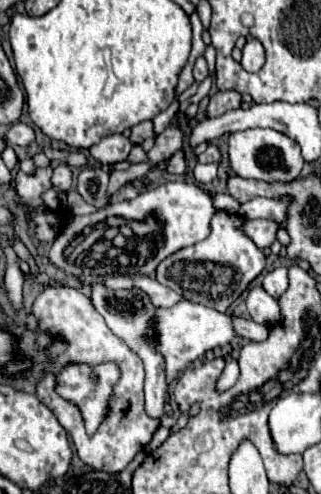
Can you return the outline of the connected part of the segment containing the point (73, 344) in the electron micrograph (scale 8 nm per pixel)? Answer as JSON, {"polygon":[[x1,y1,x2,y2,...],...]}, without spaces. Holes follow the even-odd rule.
{"polygon":[[63,286,63,288,45,288,33,302,33,316,39,322,37,328,37,348,47,350,55,340,67,342,67,352,57,356,57,360,51,362,51,368,45,372,45,376,37,382,37,398,55,414,59,424,69,432,77,456,89,464,95,470,101,472,121,472,133,458,139,454,153,438,155,430,159,428,159,420,151,418,145,412,145,394,143,394,143,382,145,382,145,366,143,360,121,340,117,338,109,326,105,324,103,316,95,310,89,296,79,292,77,288],[101,362,113,362,119,366,121,376,117,384,111,390,109,396,109,410,105,414,105,420,95,430,95,434,87,434,85,420,81,416,81,410,77,404,67,402,57,394,57,376,67,364,89,364,97,366]]}

